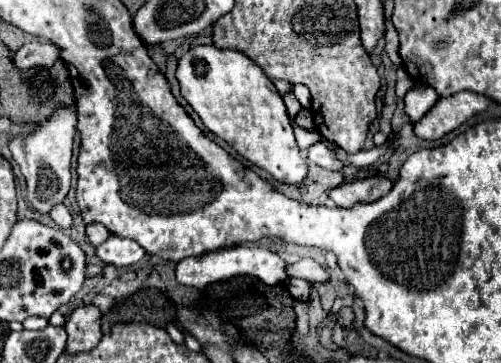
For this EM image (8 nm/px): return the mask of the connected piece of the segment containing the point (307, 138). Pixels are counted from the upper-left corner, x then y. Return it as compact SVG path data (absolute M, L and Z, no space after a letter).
M294 124L294 134L296 134L296 142L298 142L298 146L302 146L302 150L310 148L314 142L320 140L320 132L316 128L306 130L306 128L300 128Z

